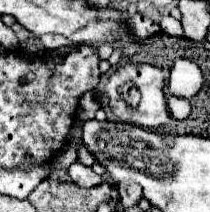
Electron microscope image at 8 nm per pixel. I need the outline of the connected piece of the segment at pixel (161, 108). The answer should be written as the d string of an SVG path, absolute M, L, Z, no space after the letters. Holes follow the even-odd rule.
M124 62L120 64L114 74L108 76L108 84L106 84L106 90L104 90L104 98L108 102L108 108L110 108L110 114L120 120L120 122L128 122L128 124L134 124L134 126L142 126L142 128L160 128L164 126L172 114L168 110L168 104L166 104L166 80L164 80L164 68L162 66L156 66L156 64L148 64L148 62ZM124 84L132 84L140 90L142 94L142 100L136 108L130 108L124 100L122 100L122 94L120 94L120 86Z

